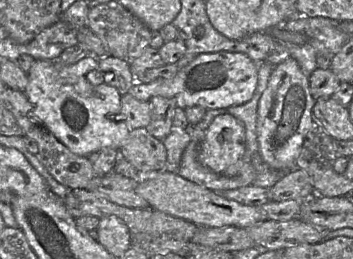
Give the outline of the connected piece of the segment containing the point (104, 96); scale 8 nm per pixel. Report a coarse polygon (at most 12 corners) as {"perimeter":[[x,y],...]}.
{"perimeter":[[93,56],[35,59],[24,91],[71,152],[119,150],[122,95],[91,84]]}

